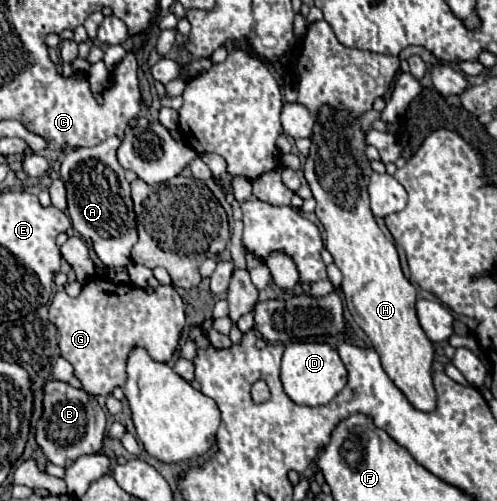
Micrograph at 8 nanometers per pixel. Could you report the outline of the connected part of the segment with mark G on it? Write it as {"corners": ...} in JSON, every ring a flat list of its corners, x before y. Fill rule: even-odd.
{"corners":[[88,279,78,297,68,297,66,293,56,293,50,309,48,321,58,329,58,347,62,357,74,367,76,379,92,395,110,395,114,387,126,383,126,363,132,349,142,347,154,361,170,361,178,349,180,333,186,325,184,321,184,303,172,285,162,285,152,293,126,283,110,283,106,279]]}

